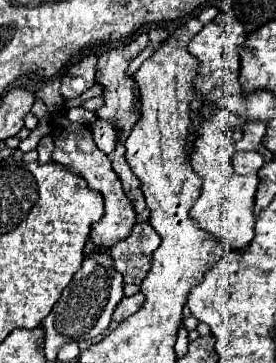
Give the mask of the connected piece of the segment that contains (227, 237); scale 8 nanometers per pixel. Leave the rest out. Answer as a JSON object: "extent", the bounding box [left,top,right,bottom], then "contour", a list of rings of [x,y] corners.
{"extent":[189,107,259,251],"contour":[[[205,107],[201,109],[203,125],[195,127],[197,139],[195,139],[195,151],[191,155],[191,167],[195,167],[195,173],[203,179],[201,195],[191,207],[189,217],[207,233],[215,235],[217,241],[225,245],[227,251],[243,251],[247,249],[249,241],[253,239],[253,205],[255,205],[255,191],[259,185],[259,177],[239,177],[235,169],[231,167],[231,155],[235,155],[235,141],[225,135],[227,129],[239,127],[241,119],[223,109],[211,109],[213,113],[207,113]]]}

